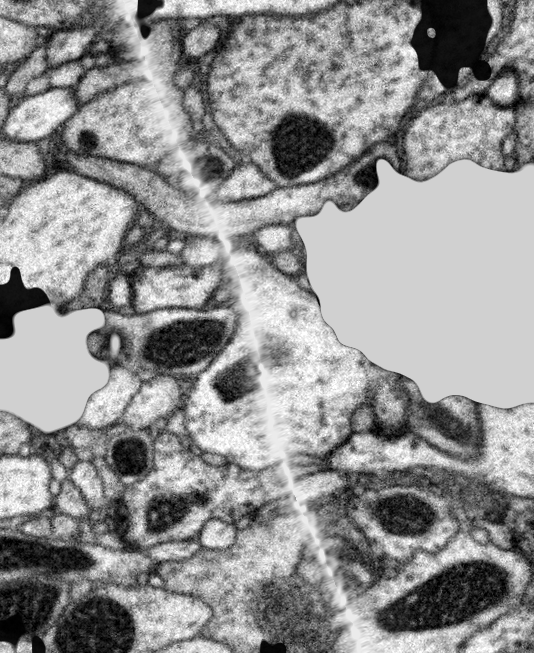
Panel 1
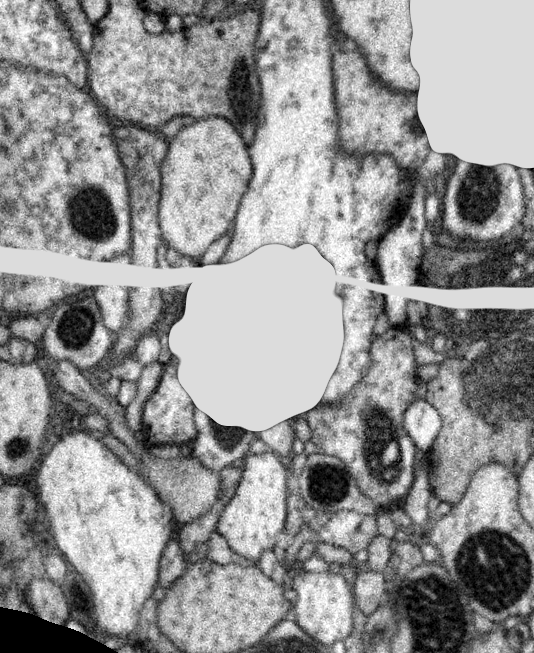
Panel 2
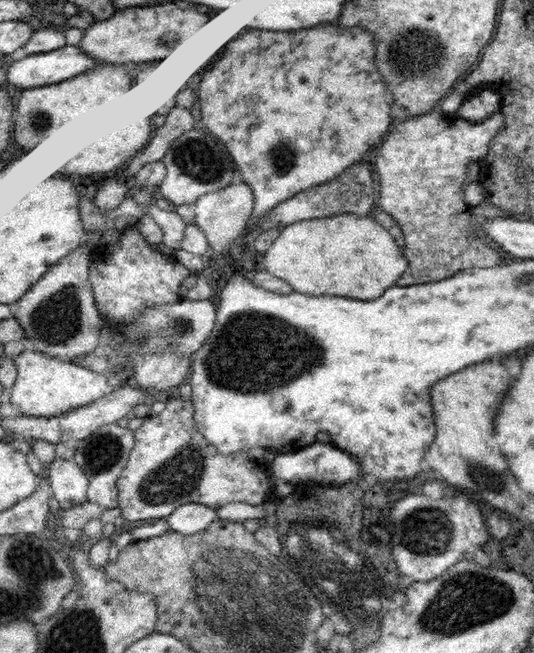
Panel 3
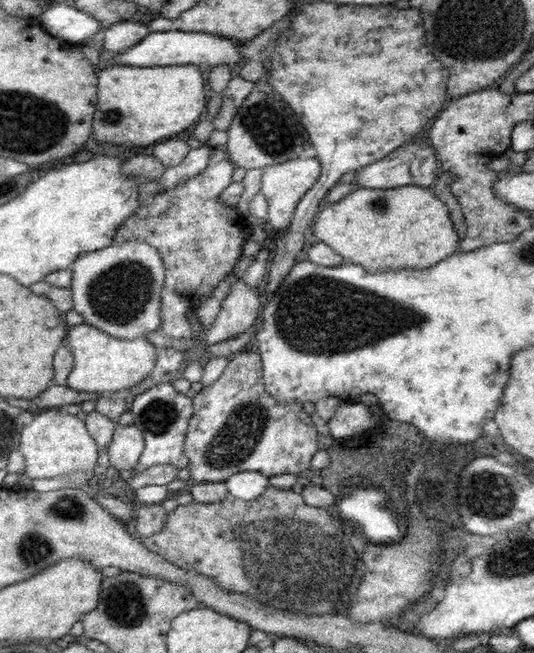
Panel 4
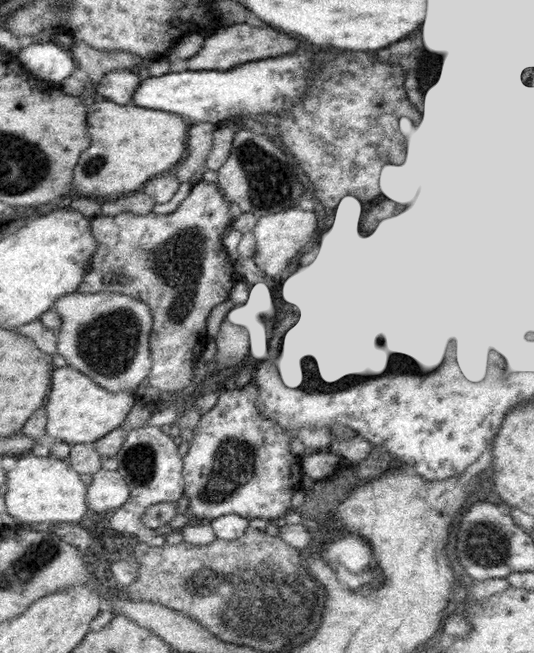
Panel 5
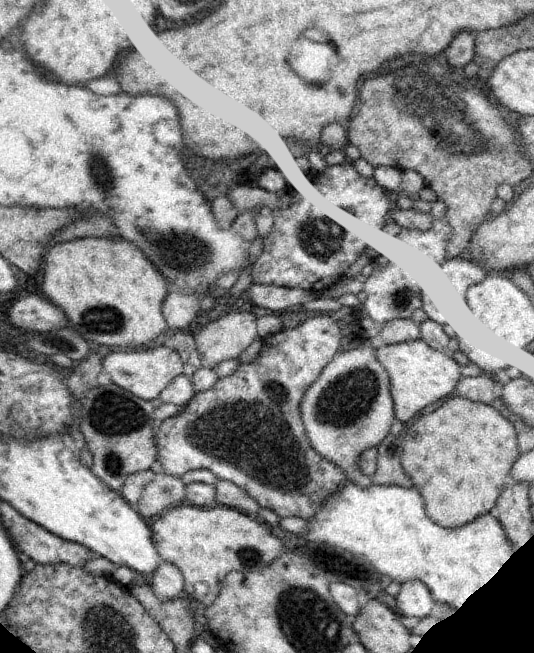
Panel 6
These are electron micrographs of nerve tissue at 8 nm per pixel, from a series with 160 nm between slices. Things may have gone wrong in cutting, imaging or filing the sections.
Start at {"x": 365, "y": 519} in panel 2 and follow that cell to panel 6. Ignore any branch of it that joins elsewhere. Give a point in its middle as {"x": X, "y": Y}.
{"x": 456, "y": 275}

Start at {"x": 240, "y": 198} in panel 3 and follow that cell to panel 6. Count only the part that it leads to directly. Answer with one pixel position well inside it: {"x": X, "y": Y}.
{"x": 146, "y": 375}

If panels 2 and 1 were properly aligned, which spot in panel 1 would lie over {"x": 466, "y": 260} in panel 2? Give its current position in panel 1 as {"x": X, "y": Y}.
{"x": 359, "y": 522}

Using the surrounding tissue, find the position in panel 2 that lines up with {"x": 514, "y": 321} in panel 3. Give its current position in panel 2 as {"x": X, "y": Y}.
{"x": 311, "y": 26}

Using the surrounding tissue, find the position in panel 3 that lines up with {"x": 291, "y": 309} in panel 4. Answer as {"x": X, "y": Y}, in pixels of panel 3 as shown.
{"x": 233, "y": 346}

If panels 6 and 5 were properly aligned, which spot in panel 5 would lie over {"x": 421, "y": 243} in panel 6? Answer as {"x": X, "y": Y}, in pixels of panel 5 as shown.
{"x": 156, "y": 495}

